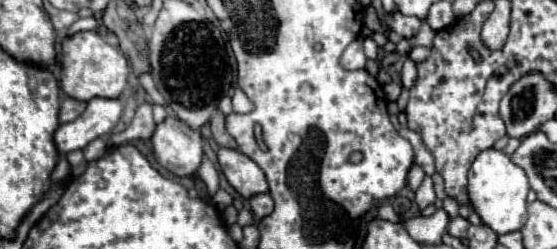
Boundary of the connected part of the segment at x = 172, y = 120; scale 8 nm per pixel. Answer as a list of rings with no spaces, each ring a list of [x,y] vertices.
[[[167,117],[163,123],[159,123],[151,143],[159,165],[177,177],[193,175],[203,161],[205,141],[201,133],[177,117]]]

